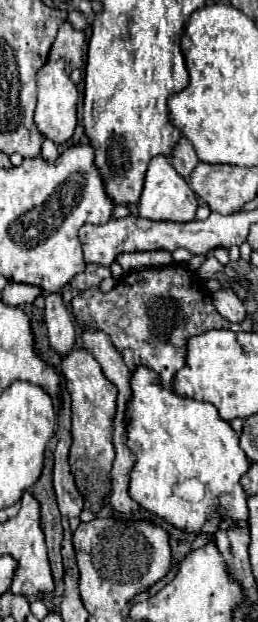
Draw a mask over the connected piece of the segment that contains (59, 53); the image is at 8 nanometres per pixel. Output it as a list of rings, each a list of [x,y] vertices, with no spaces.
[[[63,22],[51,46],[49,60],[63,58],[73,68],[81,68],[83,66],[83,44],[85,44],[85,34],[77,32],[69,22]]]

